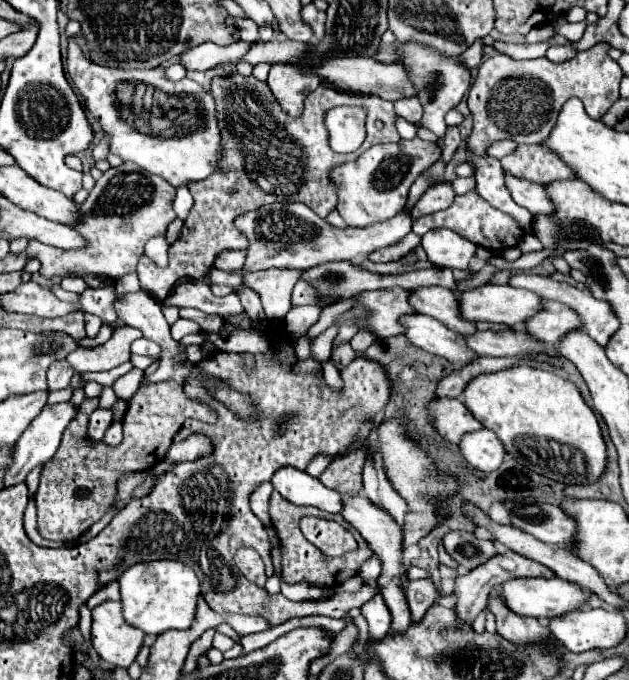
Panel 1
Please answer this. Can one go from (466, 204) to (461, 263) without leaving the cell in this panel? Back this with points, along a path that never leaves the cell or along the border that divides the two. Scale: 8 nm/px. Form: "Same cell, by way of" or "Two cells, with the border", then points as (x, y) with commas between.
Two cells, with the border (421, 237), (426, 232), (434, 231), (435, 229), (448, 229), (463, 236), (466, 240), (470, 240), (470, 242), (477, 246)

